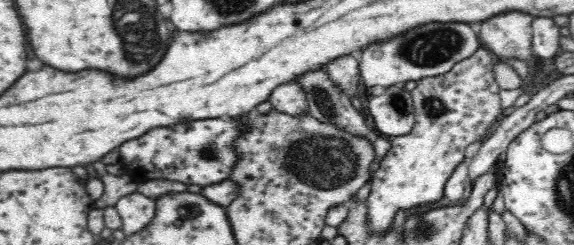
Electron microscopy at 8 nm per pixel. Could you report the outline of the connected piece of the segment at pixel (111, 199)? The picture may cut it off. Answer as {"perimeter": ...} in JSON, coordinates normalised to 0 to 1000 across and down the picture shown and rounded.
{"perimeter":[[[174,657],[162,665],[172,722],[181,747],[181,788],[174,812],[164,820],[167,845],[199,845],[209,804],[237,784],[239,735],[228,718],[202,718],[185,698],[185,673]]]}

